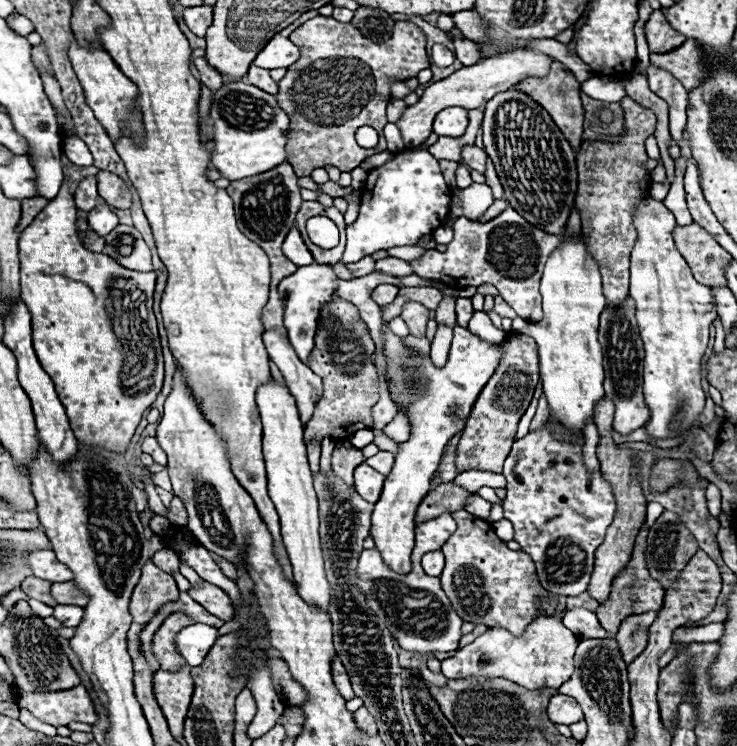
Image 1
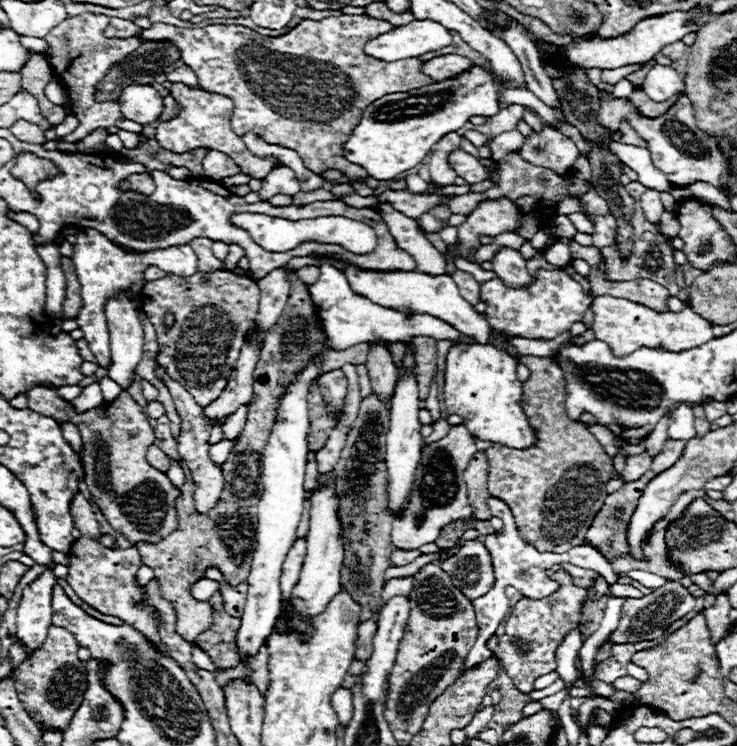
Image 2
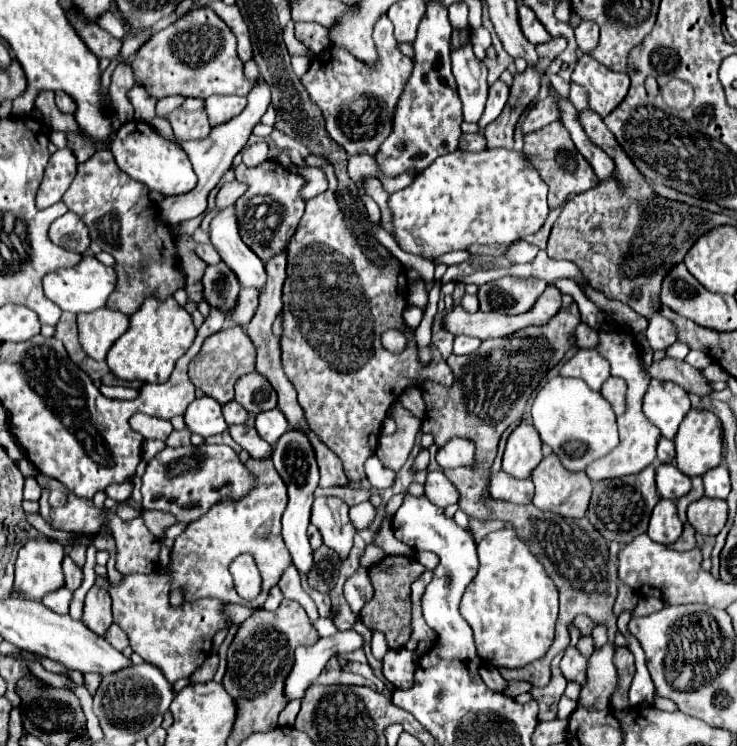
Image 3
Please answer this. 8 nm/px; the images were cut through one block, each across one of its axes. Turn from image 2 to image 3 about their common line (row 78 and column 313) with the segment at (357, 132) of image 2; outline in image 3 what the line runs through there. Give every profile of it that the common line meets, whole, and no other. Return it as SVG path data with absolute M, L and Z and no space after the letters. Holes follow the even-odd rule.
M302 430L284 432L274 446L272 462L278 470L278 474L282 476L282 480L286 482L288 496L290 496L288 508L282 516L282 536L294 558L294 566L302 574L308 574L308 570L312 566L312 548L310 548L310 542L306 536L306 528L310 524L310 508L312 508L312 500L314 500L314 490L318 486L318 462L316 462L316 454L314 454L314 448L312 448L308 436Z

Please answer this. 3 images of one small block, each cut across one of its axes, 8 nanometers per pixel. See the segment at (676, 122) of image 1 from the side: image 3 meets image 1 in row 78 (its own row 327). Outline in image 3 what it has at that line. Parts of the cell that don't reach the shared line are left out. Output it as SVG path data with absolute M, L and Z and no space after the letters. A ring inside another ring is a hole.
M654 314L650 318L650 326L646 328L644 334L654 350L666 350L670 344L674 344L678 340L676 326L672 324L672 320L668 320L660 314Z

